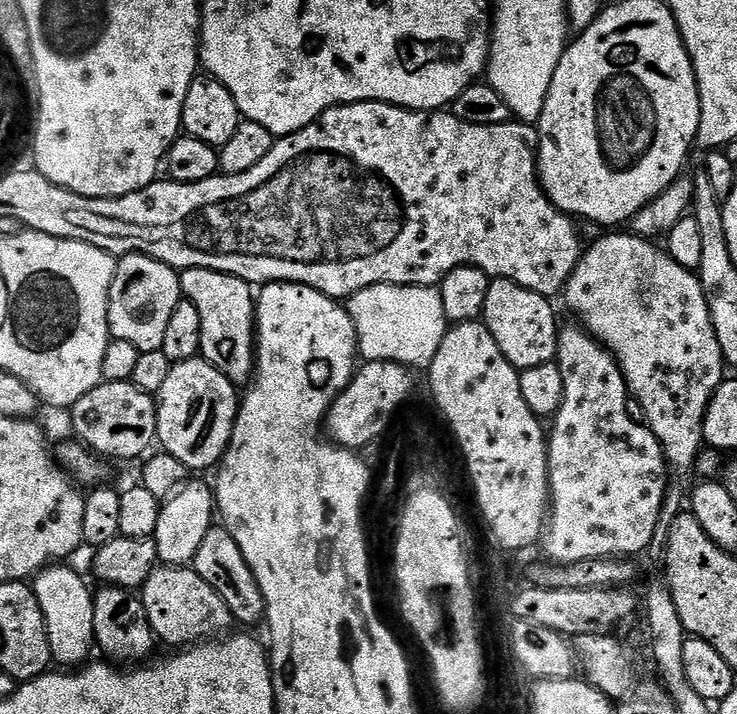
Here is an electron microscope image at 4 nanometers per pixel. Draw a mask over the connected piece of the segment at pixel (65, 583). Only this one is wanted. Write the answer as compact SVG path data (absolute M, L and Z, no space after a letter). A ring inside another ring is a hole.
M49 566L34 577L37 602L45 618L52 659L57 665L72 670L83 665L94 652L94 592L88 589L88 580L67 566Z

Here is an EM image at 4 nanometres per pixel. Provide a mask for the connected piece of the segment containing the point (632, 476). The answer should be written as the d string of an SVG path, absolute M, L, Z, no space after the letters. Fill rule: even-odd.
M579 326L559 329L555 364L562 370L562 406L557 410L547 433L548 495L550 507L542 545L549 561L573 564L583 560L632 558L647 553L654 538L660 513L665 511L664 491L670 481L670 469L658 438L644 424L626 414L630 399L616 359L590 333Z

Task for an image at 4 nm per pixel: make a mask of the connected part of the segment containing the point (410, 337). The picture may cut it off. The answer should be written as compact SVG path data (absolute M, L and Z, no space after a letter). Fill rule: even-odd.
M375 284L349 296L346 311L355 347L368 362L389 360L405 366L431 365L450 327L446 310L442 310L440 289L436 286L417 288L411 284Z

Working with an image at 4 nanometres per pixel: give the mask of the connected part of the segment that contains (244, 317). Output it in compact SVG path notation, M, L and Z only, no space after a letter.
M185 268L180 272L183 299L198 306L202 317L200 356L218 369L231 384L244 386L253 379L254 355L254 288L248 281L209 268Z

